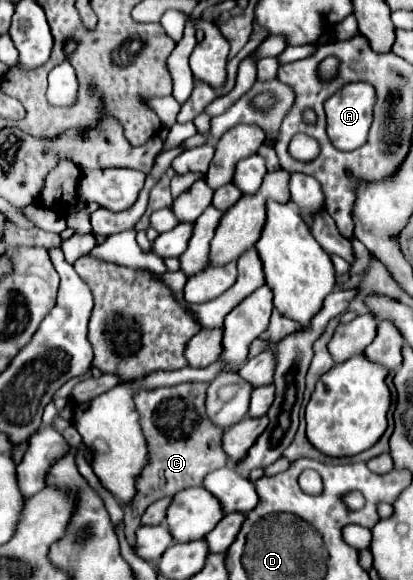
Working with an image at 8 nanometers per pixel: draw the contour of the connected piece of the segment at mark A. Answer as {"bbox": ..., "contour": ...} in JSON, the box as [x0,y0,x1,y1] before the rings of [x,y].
{"bbox":[325,82,377,150],"contour":[[[351,82],[345,84],[339,92],[335,92],[325,102],[325,114],[327,114],[327,134],[333,140],[333,146],[337,150],[355,150],[367,140],[367,132],[373,124],[373,108],[377,102],[377,92],[367,82]]]}

